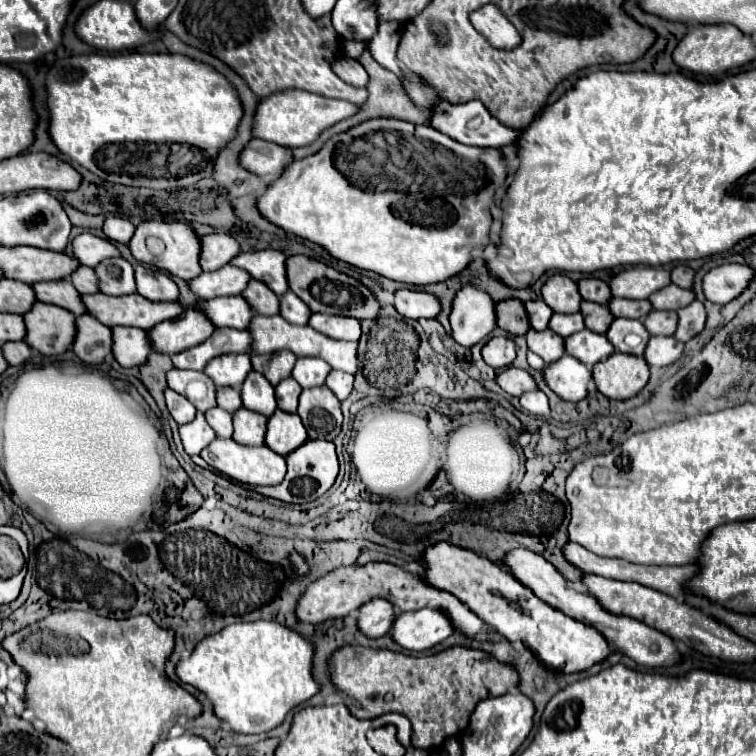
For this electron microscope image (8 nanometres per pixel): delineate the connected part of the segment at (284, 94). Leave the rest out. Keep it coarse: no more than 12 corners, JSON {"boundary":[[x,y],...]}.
{"boundary":[[280,90],[260,98],[252,136],[306,146],[356,112],[350,102]]}

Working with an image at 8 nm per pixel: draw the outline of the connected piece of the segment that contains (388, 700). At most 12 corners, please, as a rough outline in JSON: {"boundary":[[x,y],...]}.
{"boundary":[[462,646],[330,656],[354,718],[400,712],[414,748],[466,728],[478,700],[518,684],[512,666]]}

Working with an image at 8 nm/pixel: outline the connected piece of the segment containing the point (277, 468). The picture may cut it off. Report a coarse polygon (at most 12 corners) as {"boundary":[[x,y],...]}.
{"boundary":[[216,438],[200,456],[250,486],[280,484],[286,460],[268,446]]}

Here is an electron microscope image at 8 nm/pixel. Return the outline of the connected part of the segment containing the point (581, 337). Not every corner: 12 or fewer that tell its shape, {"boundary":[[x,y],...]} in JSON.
{"boundary":[[604,334],[566,336],[566,354],[592,368],[614,352]]}

